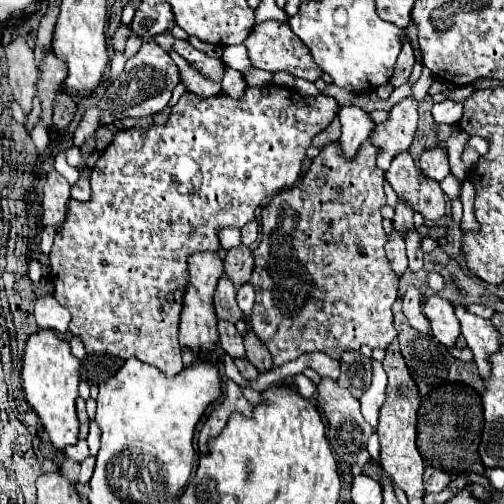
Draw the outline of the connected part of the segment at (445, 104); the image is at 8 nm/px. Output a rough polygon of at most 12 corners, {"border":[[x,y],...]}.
{"border":[[443,100],[433,106],[435,122],[457,124],[463,104]]}

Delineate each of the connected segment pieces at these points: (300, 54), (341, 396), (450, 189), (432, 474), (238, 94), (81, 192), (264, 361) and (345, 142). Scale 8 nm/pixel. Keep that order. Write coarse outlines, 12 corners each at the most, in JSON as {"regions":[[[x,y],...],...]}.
{"regions":[[[283,22],[247,36],[253,66],[315,82],[323,74]],[[329,378],[317,396],[329,444],[345,464],[367,466],[365,422],[359,400]],[[449,172],[439,182],[451,200],[461,196],[463,180]],[[425,468],[427,492],[437,494],[449,486],[447,472]],[[225,68],[223,94],[243,98],[249,86],[245,74]],[[87,166],[79,170],[79,180],[71,188],[71,198],[89,200],[91,194]],[[249,328],[243,336],[247,360],[259,370],[273,368],[267,346]],[[343,106],[341,146],[353,158],[377,126],[359,106]]]}

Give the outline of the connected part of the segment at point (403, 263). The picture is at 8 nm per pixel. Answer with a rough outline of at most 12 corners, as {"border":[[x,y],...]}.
{"border":[[399,230],[387,236],[387,258],[397,276],[407,270],[405,236]]}

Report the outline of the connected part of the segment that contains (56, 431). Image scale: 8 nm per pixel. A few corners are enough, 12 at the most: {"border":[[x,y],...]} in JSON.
{"border":[[55,332],[29,336],[23,392],[55,448],[77,442],[79,366]]}

